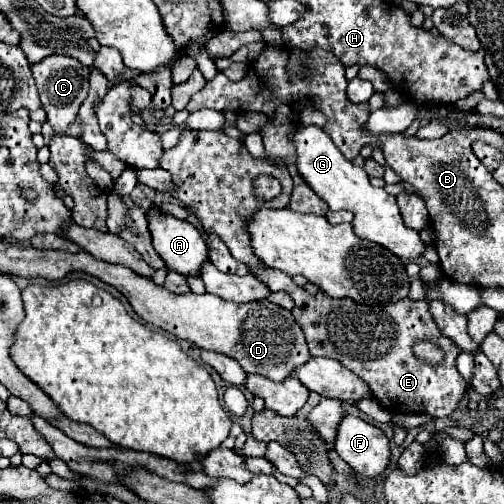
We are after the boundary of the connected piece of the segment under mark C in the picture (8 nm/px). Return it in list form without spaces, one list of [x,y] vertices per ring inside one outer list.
[[[51,55],[43,61],[31,65],[31,73],[35,77],[39,97],[43,101],[43,109],[47,111],[47,121],[51,127],[59,133],[63,133],[77,117],[79,105],[85,101],[89,91],[89,67],[85,67],[81,61],[67,57],[67,55]]]

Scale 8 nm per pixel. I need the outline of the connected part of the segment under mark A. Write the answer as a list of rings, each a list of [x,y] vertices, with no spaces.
[[[153,205],[147,211],[147,225],[153,237],[153,247],[159,253],[159,257],[167,263],[167,269],[177,271],[181,275],[199,275],[201,265],[207,261],[207,245],[201,237],[201,233],[187,221],[181,221],[165,211],[161,211],[157,205]]]

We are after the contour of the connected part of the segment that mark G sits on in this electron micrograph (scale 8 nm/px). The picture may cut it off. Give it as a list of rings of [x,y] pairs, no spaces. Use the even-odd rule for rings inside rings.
[[[301,127],[295,133],[295,147],[297,169],[301,177],[309,183],[311,189],[315,189],[315,193],[319,193],[319,197],[323,197],[331,211],[345,209],[353,213],[353,231],[361,239],[379,243],[381,247],[389,249],[391,253],[403,259],[417,259],[425,253],[427,245],[421,241],[419,233],[403,225],[395,195],[389,195],[385,189],[373,187],[369,183],[369,175],[365,173],[365,169],[355,167],[351,161],[347,161],[321,127]]]

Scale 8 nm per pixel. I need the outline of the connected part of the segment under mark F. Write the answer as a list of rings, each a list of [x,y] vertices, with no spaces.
[[[353,415],[343,417],[335,439],[335,451],[357,475],[367,479],[383,475],[391,461],[389,439],[385,433]]]

